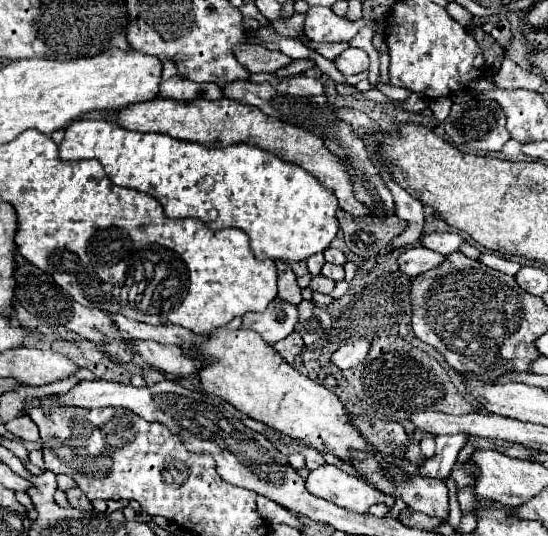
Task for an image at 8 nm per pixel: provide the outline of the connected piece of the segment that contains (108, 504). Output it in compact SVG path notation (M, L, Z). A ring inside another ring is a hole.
M94 500L92 506L94 506L94 510L98 510L98 512L106 512L106 510L112 512L112 510L124 508L126 502L124 502L124 500L120 500L120 502L114 502L114 500Z

